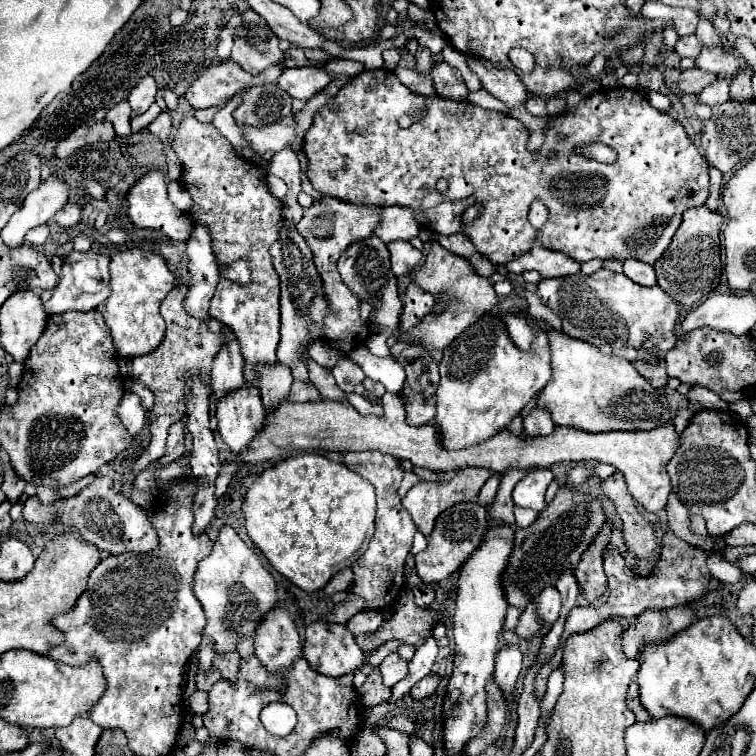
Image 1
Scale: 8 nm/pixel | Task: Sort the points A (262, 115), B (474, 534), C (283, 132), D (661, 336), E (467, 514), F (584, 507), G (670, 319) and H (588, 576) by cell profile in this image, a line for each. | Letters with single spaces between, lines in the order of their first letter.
A
B E
C
D G
F
H

